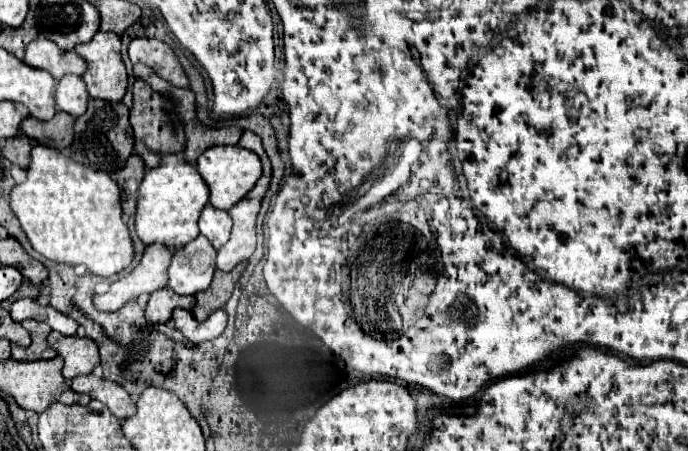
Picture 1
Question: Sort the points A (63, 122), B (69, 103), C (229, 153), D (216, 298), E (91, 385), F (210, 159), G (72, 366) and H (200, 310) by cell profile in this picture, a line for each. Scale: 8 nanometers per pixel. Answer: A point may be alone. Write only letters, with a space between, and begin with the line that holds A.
A
B
C F
D H
E
G

